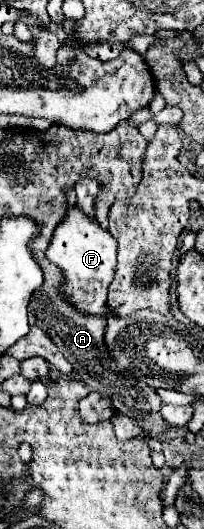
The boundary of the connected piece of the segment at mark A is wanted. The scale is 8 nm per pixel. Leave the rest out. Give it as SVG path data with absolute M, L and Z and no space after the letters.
M33 253L33 259L43 269L45 281L39 289L35 289L35 293L31 297L29 325L37 325L55 341L55 345L61 349L65 359L73 365L75 377L79 381L83 381L89 387L89 391L97 391L97 393L109 397L113 407L119 413L133 417L149 437L159 439L167 429L167 423L159 415L161 397L147 383L131 377L131 373L127 373L127 369L119 369L115 357L111 357L111 353L103 341L105 329L107 329L107 319L105 317L87 317L87 313L79 313L77 309L71 309L71 305L67 305L67 299L63 297L63 293L59 293L59 285L63 285L63 273L59 273L57 265L51 265L51 261L47 261L47 257L39 255L39 253Z

